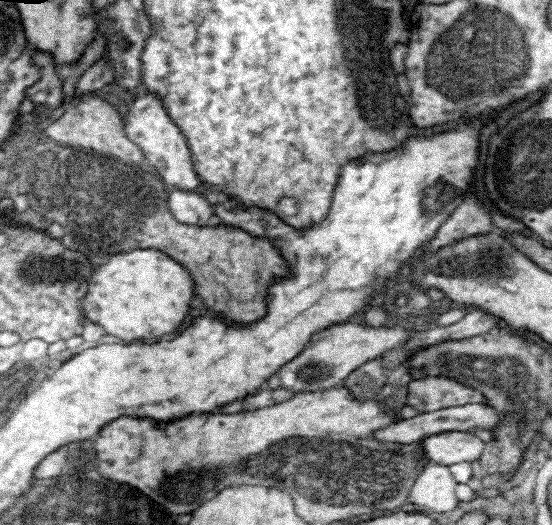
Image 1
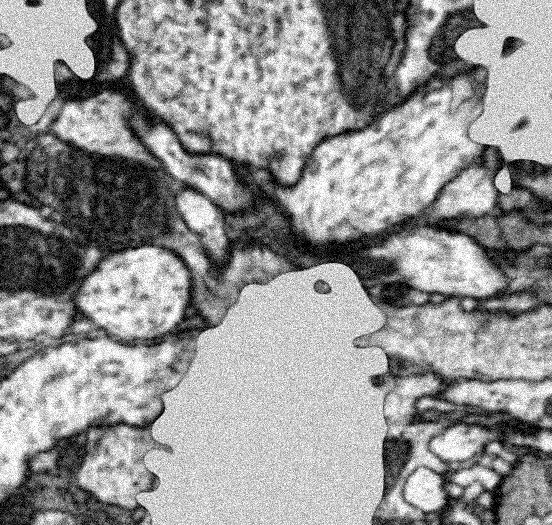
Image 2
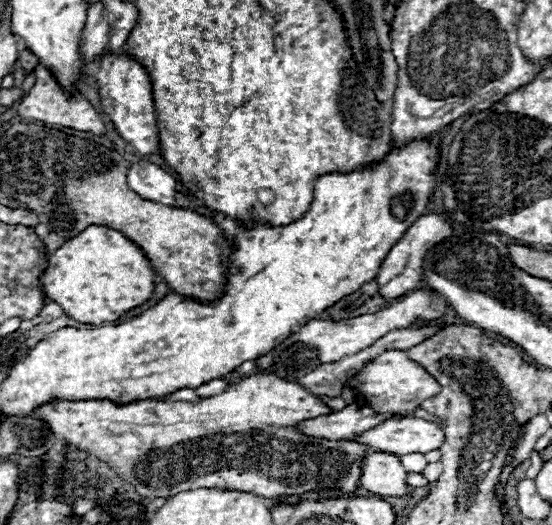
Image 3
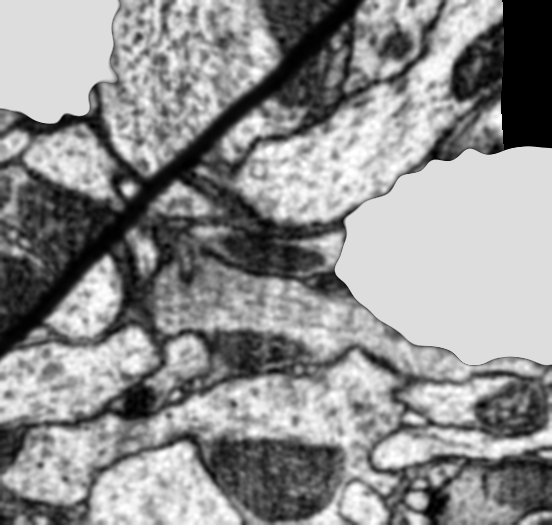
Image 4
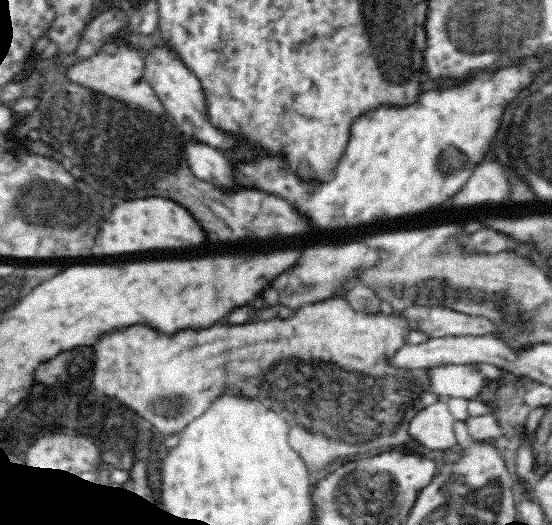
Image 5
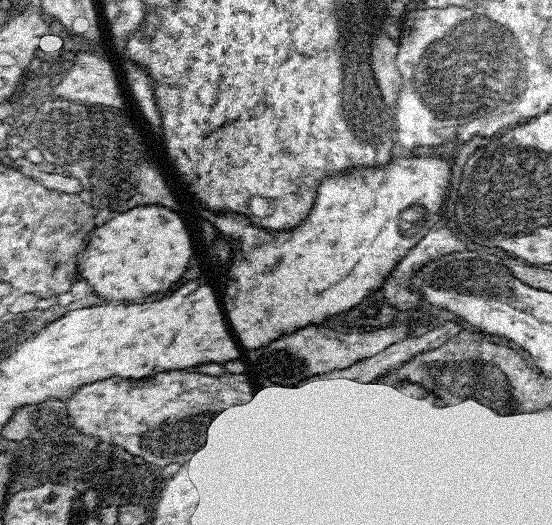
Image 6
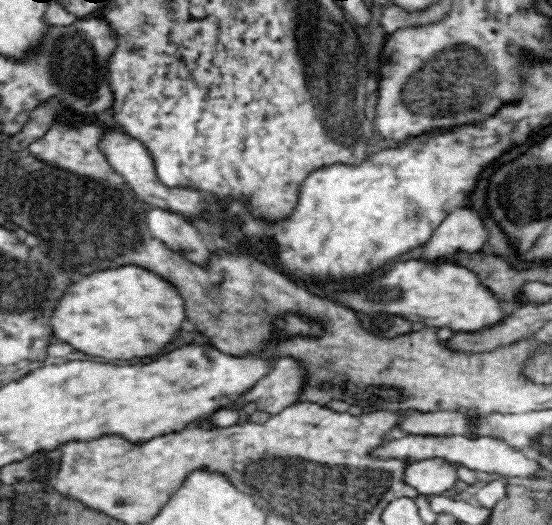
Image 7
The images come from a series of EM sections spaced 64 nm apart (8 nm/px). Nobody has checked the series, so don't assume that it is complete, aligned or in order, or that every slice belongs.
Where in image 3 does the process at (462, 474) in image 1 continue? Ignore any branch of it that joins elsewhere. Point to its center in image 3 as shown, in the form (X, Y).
(413, 463)

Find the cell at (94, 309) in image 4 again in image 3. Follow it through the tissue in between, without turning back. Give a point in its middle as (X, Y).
(99, 276)

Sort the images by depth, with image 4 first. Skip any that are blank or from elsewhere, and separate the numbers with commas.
4, 2, 7, 5, 1, 6, 3

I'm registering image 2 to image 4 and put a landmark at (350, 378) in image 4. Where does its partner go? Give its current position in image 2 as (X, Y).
(422, 382)

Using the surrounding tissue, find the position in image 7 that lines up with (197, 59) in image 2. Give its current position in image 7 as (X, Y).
(185, 103)

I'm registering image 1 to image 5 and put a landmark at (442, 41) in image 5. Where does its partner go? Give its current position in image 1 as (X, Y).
(427, 82)

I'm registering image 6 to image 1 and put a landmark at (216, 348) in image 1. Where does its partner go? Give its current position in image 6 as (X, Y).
(208, 313)

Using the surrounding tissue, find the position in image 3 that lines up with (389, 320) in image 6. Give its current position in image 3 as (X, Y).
(387, 306)

